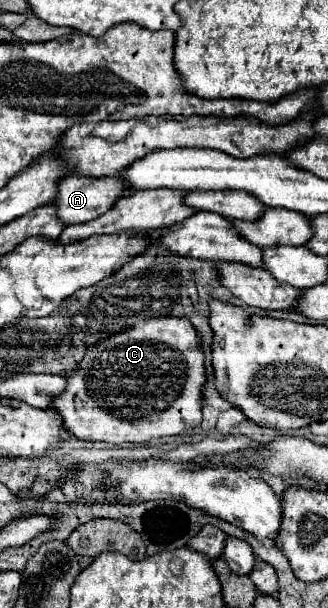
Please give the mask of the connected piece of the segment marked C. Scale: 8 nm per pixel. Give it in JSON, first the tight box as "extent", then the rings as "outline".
{"extent":[53,317,205,443],"outline":[[[155,317],[139,321],[135,327],[87,347],[75,373],[67,373],[67,389],[53,401],[53,409],[57,409],[63,417],[67,431],[79,439],[145,443],[165,435],[179,435],[201,425],[205,381],[205,353],[193,323],[185,317]]]}

